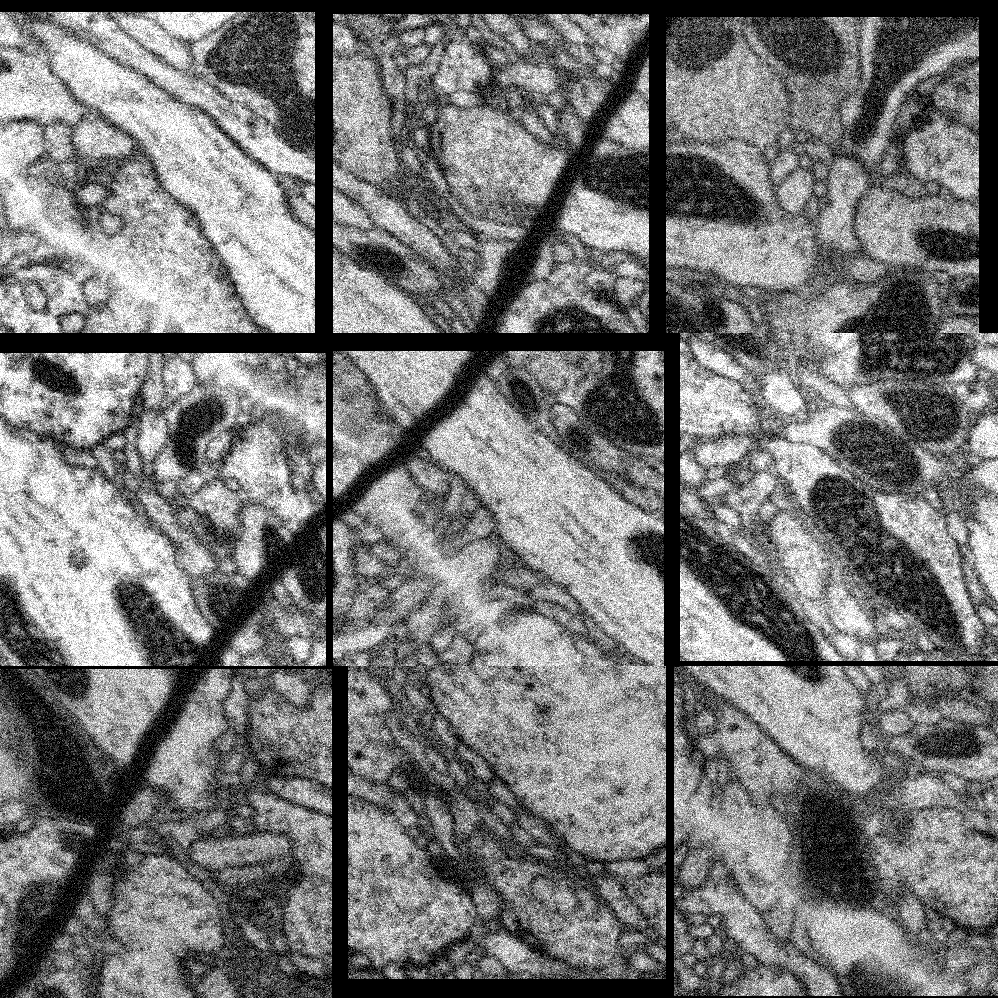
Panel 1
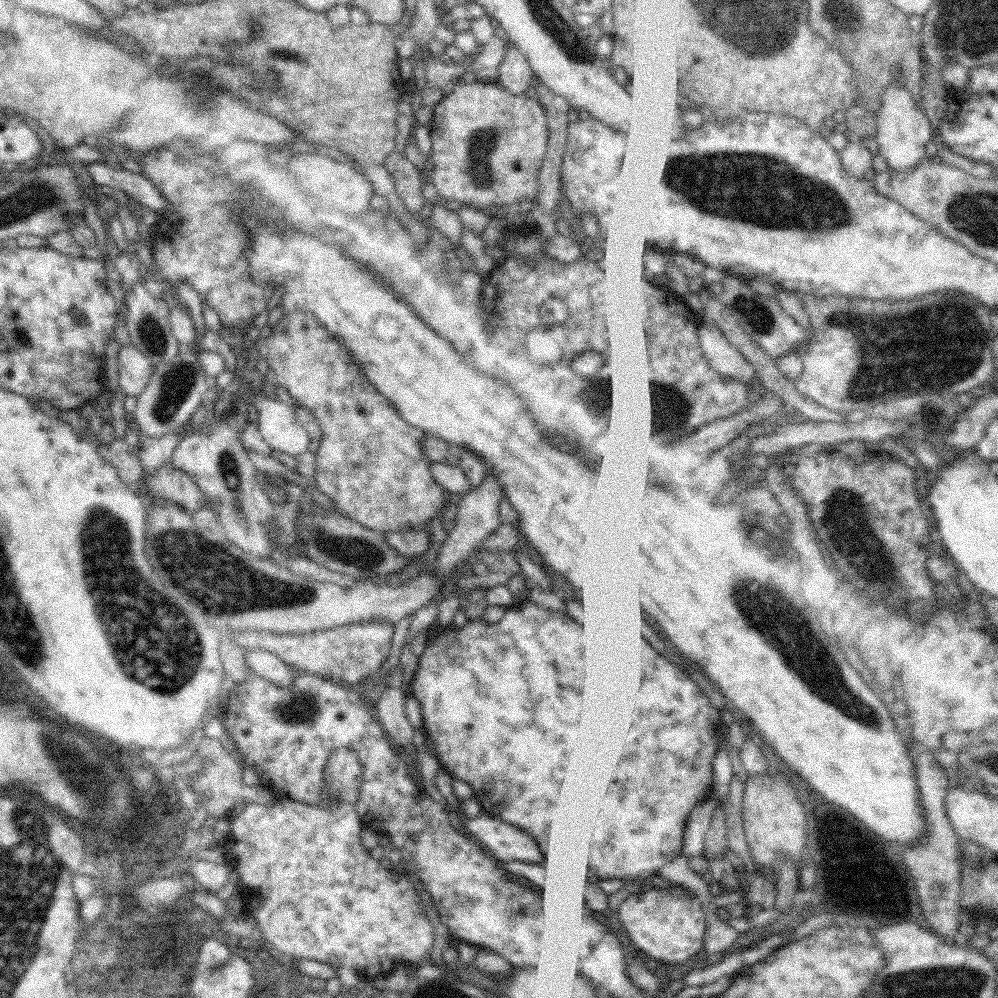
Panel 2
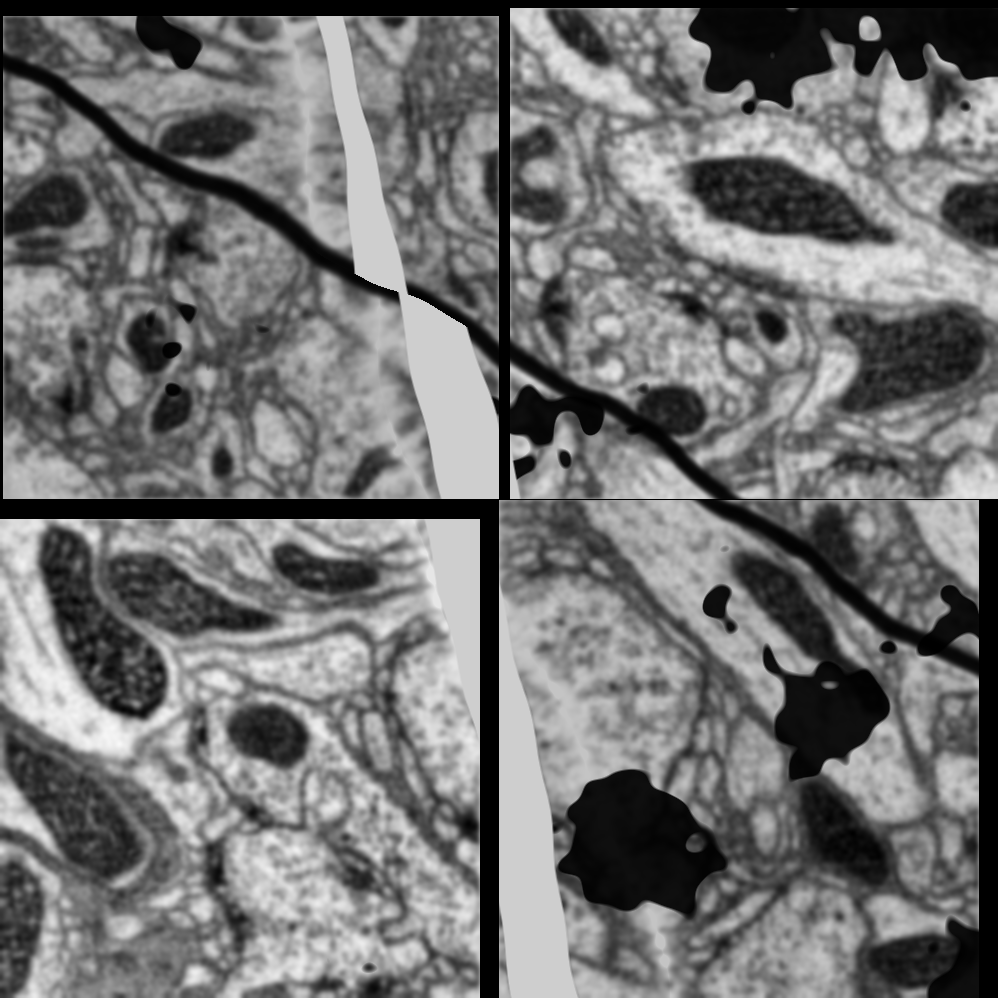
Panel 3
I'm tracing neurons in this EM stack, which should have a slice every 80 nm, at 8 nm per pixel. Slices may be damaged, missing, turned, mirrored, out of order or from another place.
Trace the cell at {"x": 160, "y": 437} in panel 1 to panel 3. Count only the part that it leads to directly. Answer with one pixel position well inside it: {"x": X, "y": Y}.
{"x": 126, "y": 383}

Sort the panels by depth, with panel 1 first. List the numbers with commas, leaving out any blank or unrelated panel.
1, 2, 3

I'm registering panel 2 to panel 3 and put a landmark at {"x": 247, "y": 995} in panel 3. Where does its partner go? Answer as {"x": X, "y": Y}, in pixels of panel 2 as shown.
{"x": 250, "y": 967}

